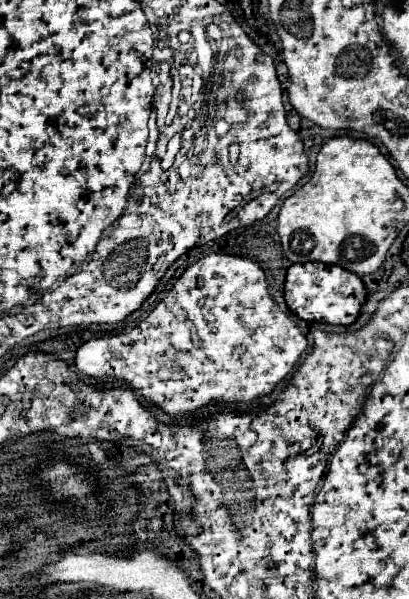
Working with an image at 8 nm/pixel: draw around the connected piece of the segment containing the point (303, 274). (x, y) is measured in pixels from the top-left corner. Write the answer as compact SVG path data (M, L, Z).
M307 262L307 264L293 264L287 270L285 300L291 312L295 312L303 320L351 326L361 316L361 308L367 300L367 290L361 276L345 268L323 262Z

